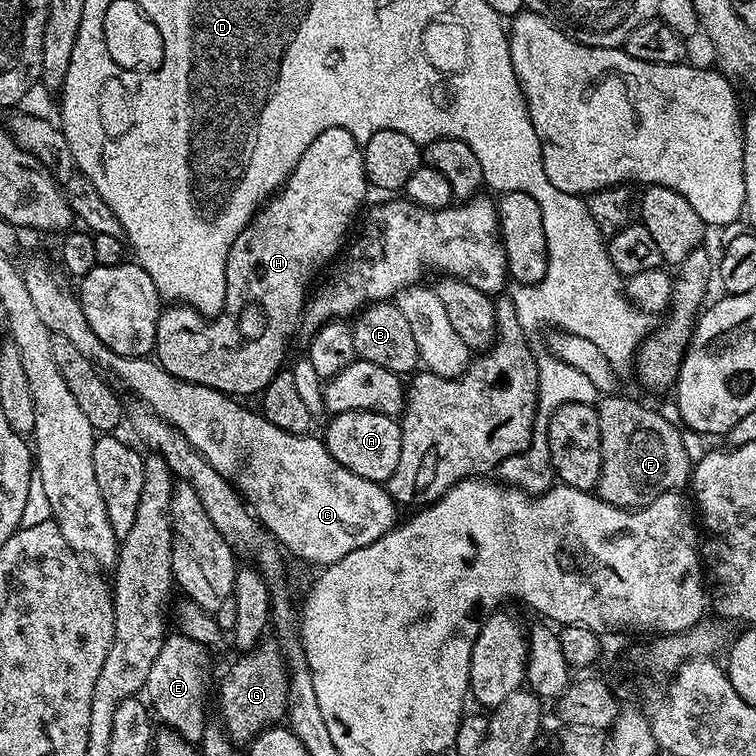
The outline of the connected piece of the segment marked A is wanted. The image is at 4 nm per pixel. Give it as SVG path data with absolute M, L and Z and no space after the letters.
M338 412L331 417L322 439L328 453L346 470L358 474L358 478L384 484L398 470L398 458L402 458L402 434L400 425L393 417L377 412Z

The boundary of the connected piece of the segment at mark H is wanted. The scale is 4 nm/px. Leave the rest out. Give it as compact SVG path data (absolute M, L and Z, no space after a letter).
M341 128L322 130L322 134L318 134L318 138L314 138L314 142L310 142L306 154L302 154L302 158L298 158L298 166L294 166L294 170L288 175L287 182L280 187L275 195L264 201L262 207L252 217L252 221L242 229L238 234L238 238L234 238L234 246L230 246L230 254L226 258L226 298L224 299L223 310L211 318L202 318L200 313L195 312L187 304L176 302L161 311L158 318L158 326L156 327L156 346L154 349L156 363L162 365L174 378L185 380L191 384L210 386L214 390L224 392L227 396L233 398L245 398L244 396L252 395L255 397L257 394L263 393L264 387L285 367L284 355L288 352L288 343L291 342L296 328L298 332L301 327L304 315L304 301L309 295L314 281L317 279L316 271L324 263L327 265L329 262L335 261L338 253L345 247L346 239L344 240L344 235L347 234L348 227L352 224L352 219L356 215L358 215L357 217L361 215L362 209L365 207L366 192L369 192L369 190L370 185L366 181L365 168L363 166L362 144L352 137L350 130L342 130Z

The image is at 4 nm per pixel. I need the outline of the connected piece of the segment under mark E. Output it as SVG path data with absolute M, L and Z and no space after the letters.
M188 634L169 635L144 683L143 695L153 717L194 745L199 745L206 727L204 695L208 692L208 652L205 645L192 640Z

